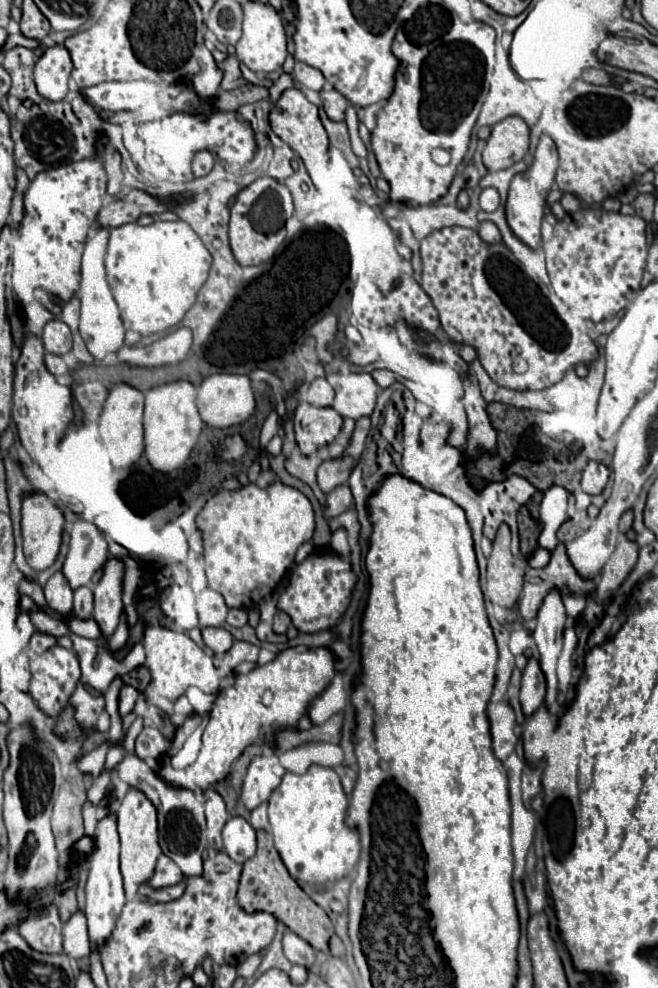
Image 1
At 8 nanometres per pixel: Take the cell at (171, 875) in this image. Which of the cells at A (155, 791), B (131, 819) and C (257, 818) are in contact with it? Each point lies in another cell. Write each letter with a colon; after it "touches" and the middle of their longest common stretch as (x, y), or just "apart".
A: touches (175, 863)
B: touches (154, 869)
C: apart

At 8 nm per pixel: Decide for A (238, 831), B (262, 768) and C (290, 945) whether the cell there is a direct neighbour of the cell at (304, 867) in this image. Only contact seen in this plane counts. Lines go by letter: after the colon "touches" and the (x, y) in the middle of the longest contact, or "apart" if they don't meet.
A: apart
B: touches (277, 786)
C: apart

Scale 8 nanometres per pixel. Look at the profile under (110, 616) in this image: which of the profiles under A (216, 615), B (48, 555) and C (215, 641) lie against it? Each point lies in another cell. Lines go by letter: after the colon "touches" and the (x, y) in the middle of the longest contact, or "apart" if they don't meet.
A: apart
B: apart
C: apart

